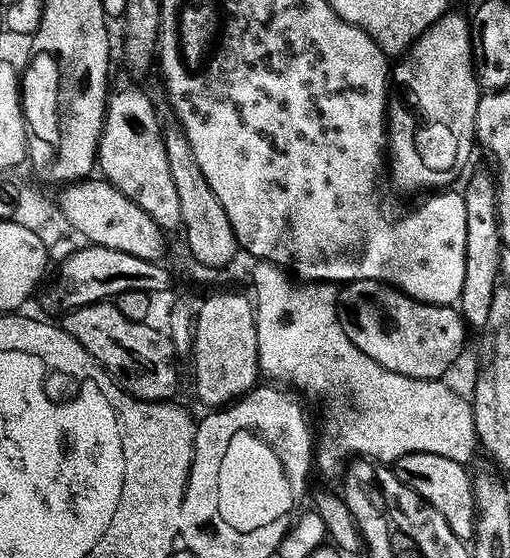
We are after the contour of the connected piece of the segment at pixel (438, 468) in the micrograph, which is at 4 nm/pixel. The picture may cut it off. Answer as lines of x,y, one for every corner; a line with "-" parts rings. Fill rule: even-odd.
408,453
396,462
396,470
400,481
404,481
426,503
433,505
448,521
452,533
463,541
473,540
476,508
474,505
474,479
466,472
461,463
452,461
452,457
440,457
436,453

